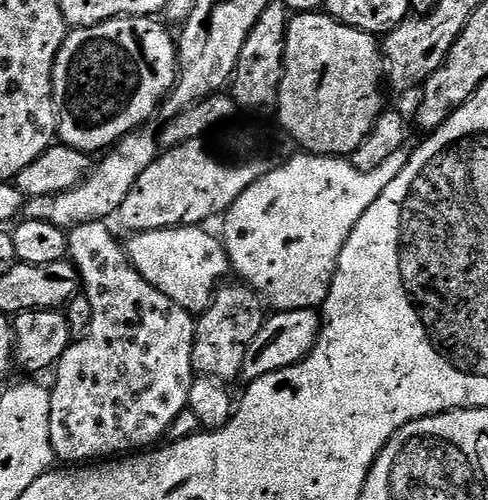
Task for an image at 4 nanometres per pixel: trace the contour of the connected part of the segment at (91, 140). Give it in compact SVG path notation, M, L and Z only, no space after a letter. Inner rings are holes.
M155 16L115 17L85 29L73 28L69 32L52 68L52 102L56 108L59 144L96 155L113 148L120 138L148 123L152 112L171 92L178 72L177 42L173 34L171 37L156 21L159 20Z

